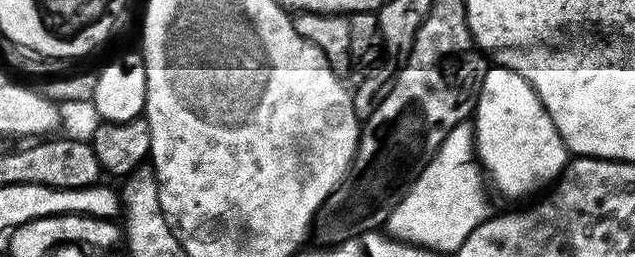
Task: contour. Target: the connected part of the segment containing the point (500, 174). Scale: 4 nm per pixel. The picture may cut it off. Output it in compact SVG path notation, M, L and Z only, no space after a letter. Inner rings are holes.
M501 67L487 68L472 124L474 148L481 168L489 184L494 184L506 197L526 197L537 189L545 190L553 186L566 168L567 147L536 91L519 73Z

